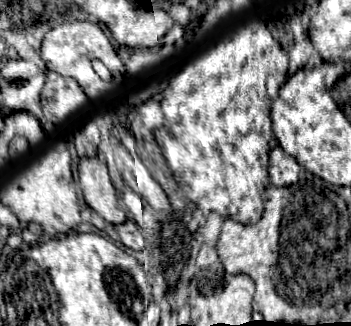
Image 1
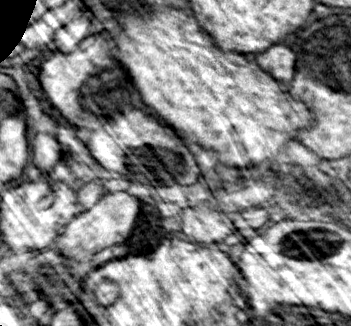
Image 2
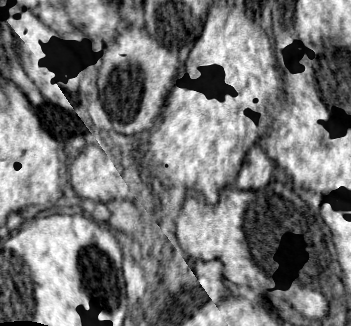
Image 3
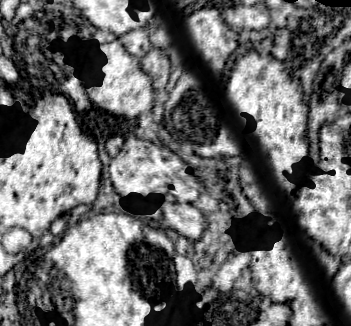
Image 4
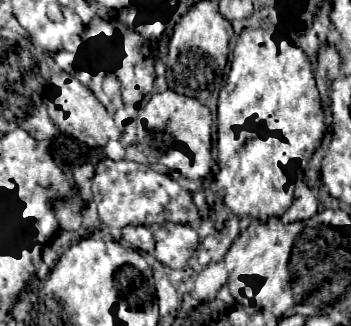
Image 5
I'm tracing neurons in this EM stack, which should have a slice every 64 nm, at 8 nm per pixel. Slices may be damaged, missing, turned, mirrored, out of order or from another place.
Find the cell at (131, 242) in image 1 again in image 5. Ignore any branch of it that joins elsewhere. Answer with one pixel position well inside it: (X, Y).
(175, 243)

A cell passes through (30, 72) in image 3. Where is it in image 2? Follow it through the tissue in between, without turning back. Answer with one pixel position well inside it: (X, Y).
(111, 221)

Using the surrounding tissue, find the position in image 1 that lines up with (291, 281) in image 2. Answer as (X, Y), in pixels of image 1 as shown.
(76, 279)

